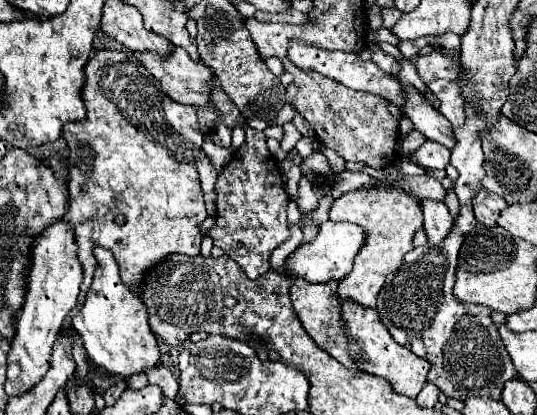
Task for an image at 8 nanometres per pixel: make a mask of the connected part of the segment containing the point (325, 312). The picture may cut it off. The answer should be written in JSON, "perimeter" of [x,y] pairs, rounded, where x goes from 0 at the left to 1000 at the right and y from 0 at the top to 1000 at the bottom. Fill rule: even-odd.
{"perimeter":[[[551,667],[544,692],[540,692],[540,720],[544,720],[547,749],[559,769],[559,778],[566,783],[570,802],[585,817],[585,827],[596,841],[603,841],[607,851],[615,851],[637,880],[663,884],[659,865],[648,851],[648,817],[652,812],[648,812],[648,798],[644,798],[644,783],[641,783],[641,769],[637,769],[637,730],[626,725],[629,720],[626,692],[629,692],[626,672],[615,672],[607,682],[577,682],[562,667]]]}

